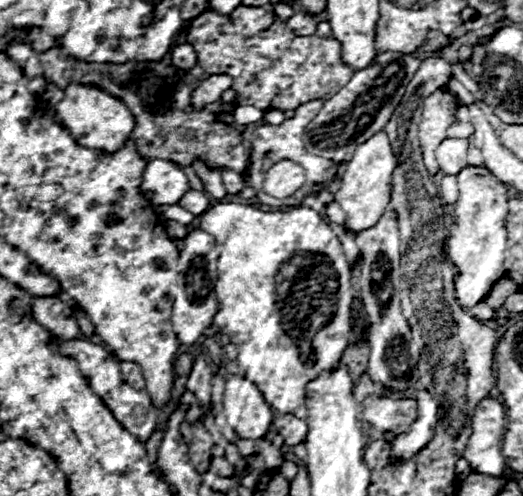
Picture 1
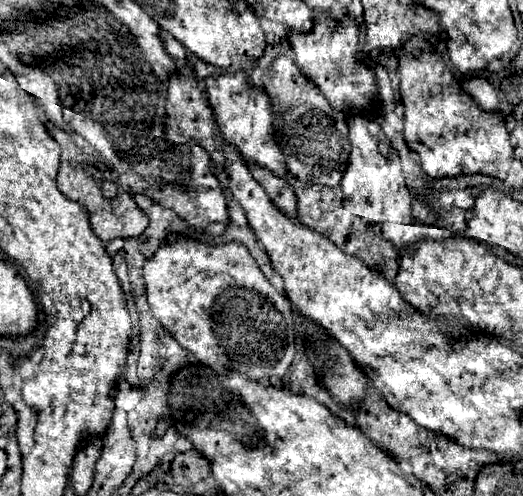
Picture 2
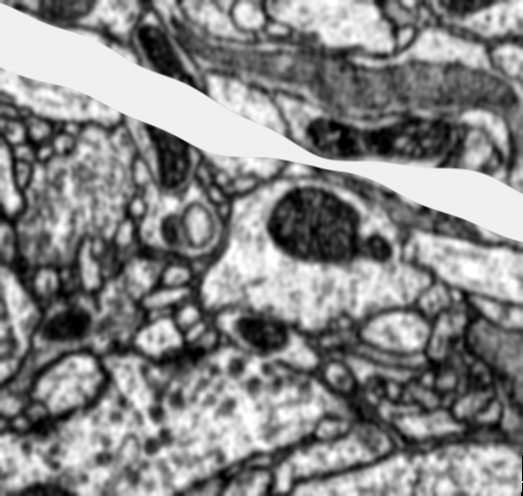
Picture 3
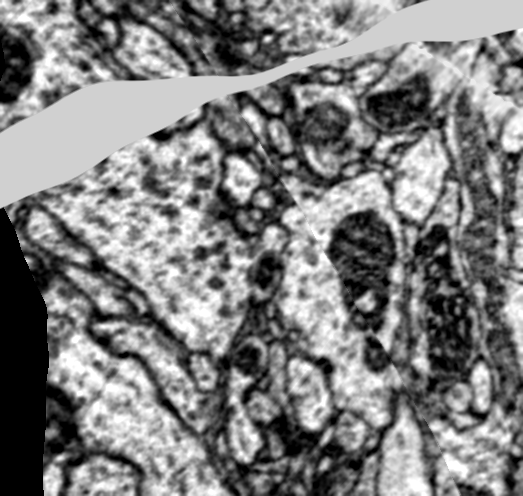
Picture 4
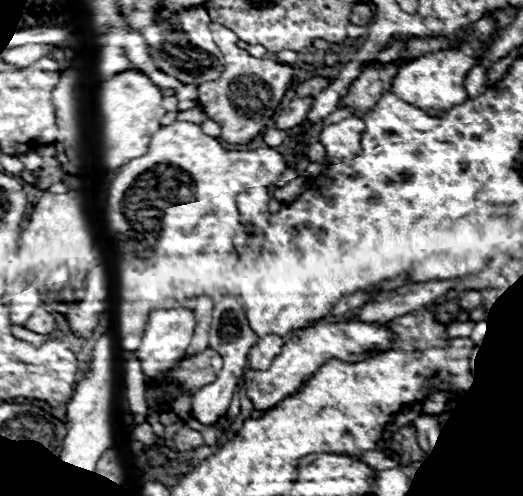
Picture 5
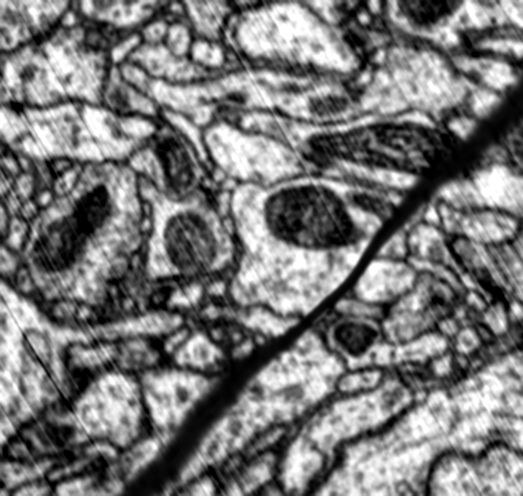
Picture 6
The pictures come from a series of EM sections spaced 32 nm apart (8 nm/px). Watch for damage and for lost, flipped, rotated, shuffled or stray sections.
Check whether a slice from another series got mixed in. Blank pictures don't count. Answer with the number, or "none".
2

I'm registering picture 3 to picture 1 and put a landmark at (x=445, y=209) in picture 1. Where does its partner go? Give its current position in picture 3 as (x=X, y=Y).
(x=295, y=42)

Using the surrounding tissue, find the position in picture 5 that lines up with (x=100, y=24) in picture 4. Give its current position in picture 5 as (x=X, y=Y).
(x=485, y=77)

